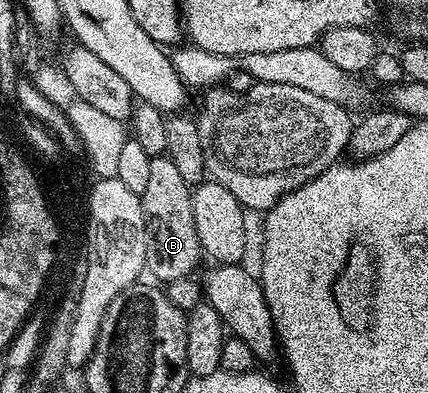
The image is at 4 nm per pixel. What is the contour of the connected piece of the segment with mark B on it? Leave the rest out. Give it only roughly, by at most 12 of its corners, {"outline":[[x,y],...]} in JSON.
{"outline":[[164,154],[141,197],[159,282],[201,261],[192,185]]}

